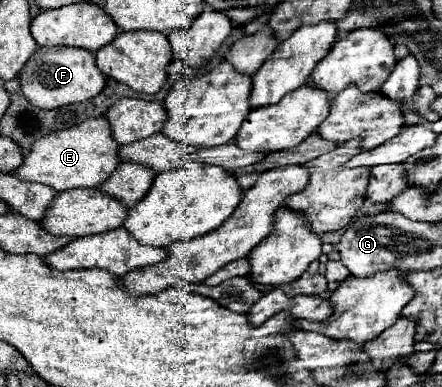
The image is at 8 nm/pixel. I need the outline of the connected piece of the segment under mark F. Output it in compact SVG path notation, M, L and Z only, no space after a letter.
M37 48L23 66L19 80L25 98L41 110L85 102L97 96L105 86L105 76L97 68L93 52L87 52L83 48Z

